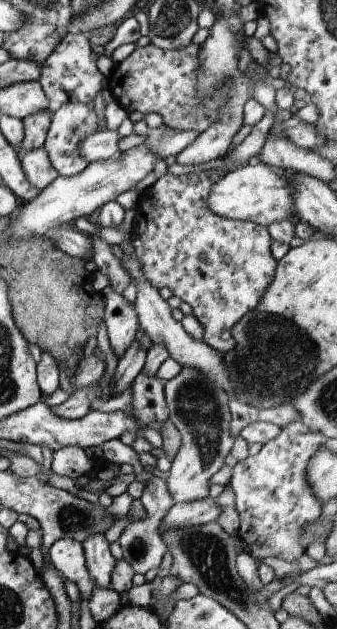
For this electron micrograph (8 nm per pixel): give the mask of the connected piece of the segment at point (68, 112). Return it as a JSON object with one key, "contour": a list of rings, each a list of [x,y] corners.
{"contour":[[[68,102],[56,106],[50,118],[50,127],[43,147],[59,175],[70,177],[79,174],[87,166],[86,158],[79,152],[79,144],[105,126],[106,124],[102,127],[92,105]]]}

